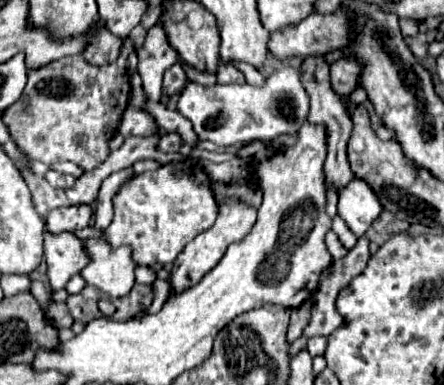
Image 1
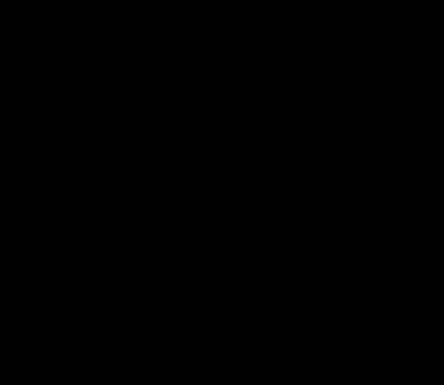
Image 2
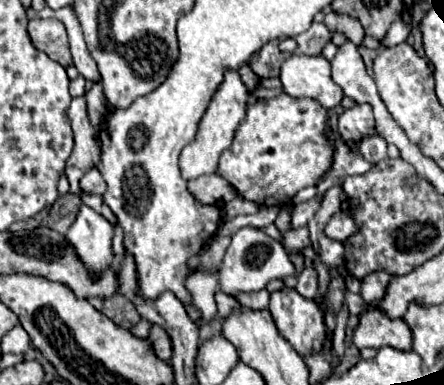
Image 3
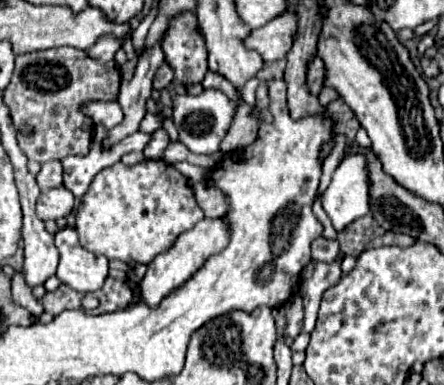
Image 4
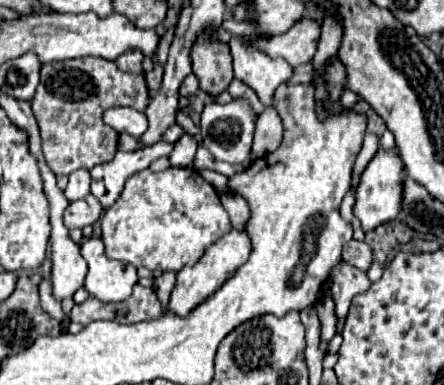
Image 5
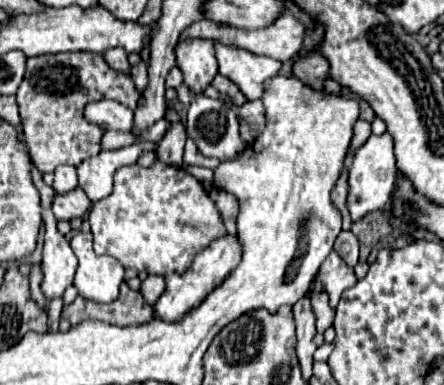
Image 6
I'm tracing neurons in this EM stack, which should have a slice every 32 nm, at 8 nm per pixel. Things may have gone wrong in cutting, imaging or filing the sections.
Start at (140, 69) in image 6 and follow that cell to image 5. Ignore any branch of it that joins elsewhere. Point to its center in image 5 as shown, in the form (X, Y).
(154, 79)

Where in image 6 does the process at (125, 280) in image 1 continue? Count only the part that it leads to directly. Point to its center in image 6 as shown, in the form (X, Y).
(98, 280)

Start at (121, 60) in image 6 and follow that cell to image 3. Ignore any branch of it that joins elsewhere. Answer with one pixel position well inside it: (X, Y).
(372, 287)

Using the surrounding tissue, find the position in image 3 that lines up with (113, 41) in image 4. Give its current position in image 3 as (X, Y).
(366, 297)

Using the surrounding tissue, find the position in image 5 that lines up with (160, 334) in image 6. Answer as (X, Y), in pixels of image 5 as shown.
(170, 330)

